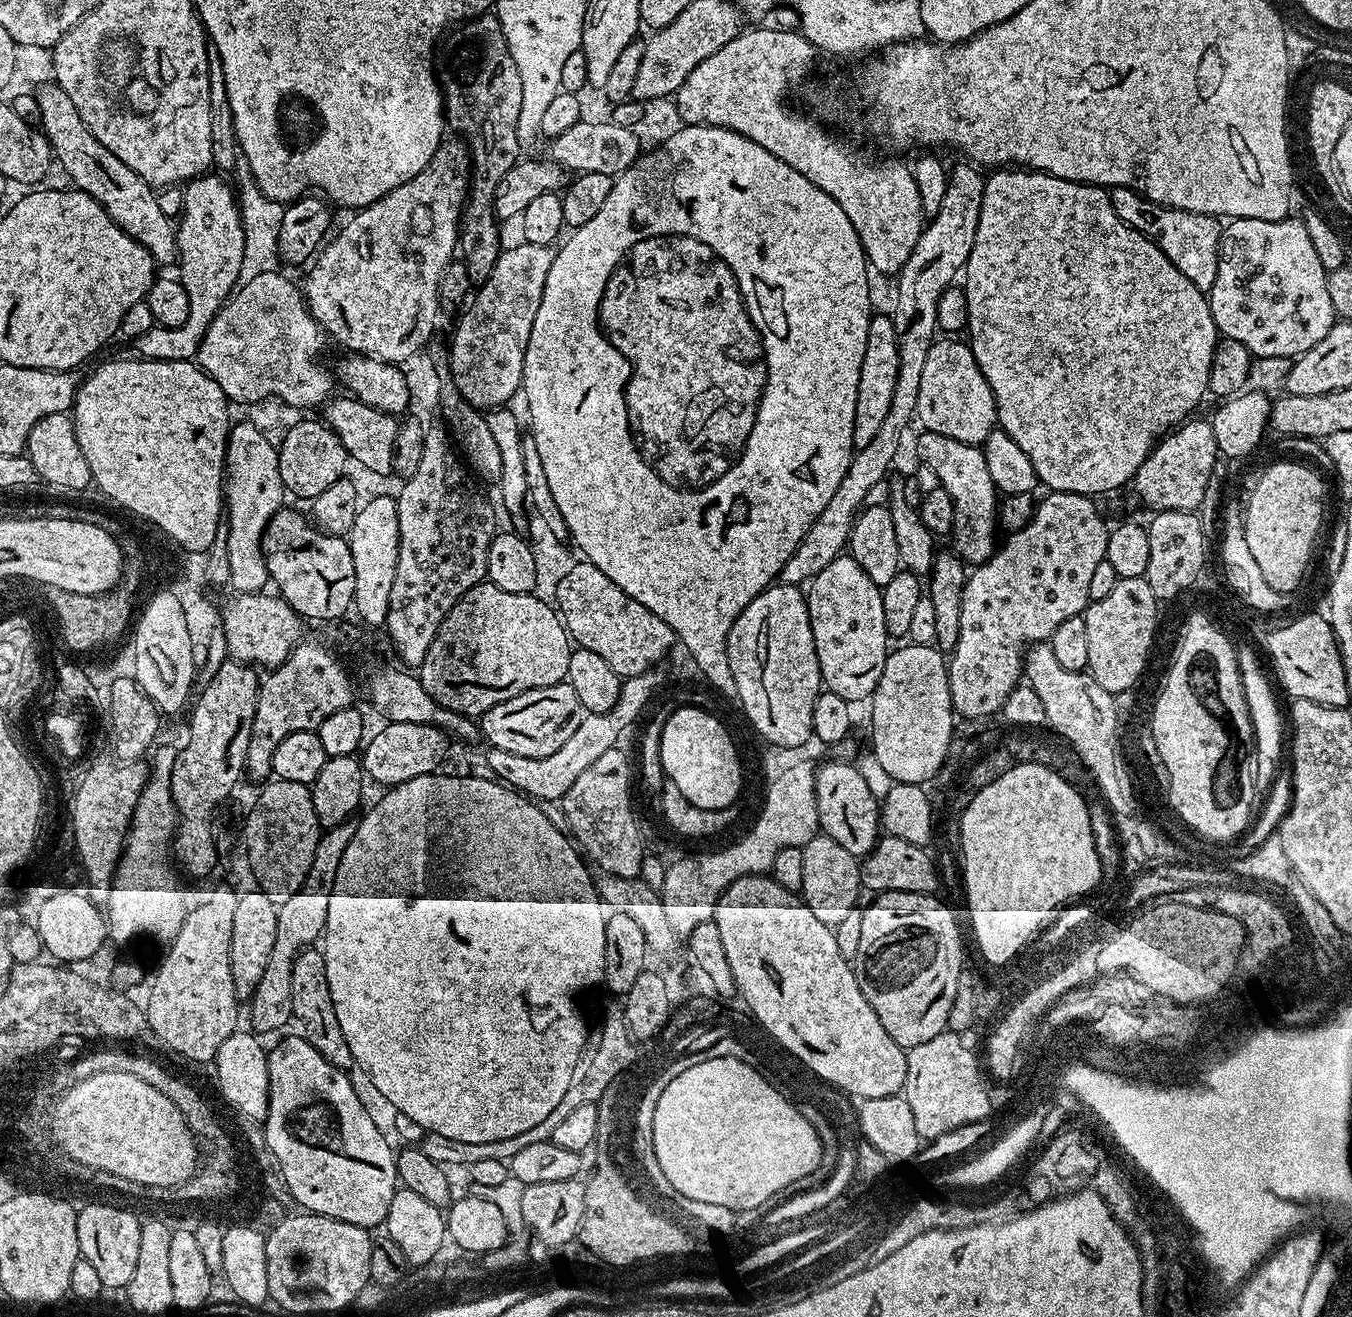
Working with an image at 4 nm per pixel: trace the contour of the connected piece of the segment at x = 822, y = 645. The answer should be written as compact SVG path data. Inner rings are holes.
M850 554L837 556L826 570L812 577L806 588L821 681L827 691L849 702L867 701L871 697L890 655L890 633L884 621L880 594L881 589Z

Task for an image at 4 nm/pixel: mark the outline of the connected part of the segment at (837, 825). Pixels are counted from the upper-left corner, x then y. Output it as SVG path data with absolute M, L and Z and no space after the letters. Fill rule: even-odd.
M824 764L821 768L815 769L816 773L816 805L818 806L818 818L823 835L829 836L838 842L839 846L848 850L849 854L857 858L868 855L876 841L882 835L882 825L880 822L880 804L878 796L872 793L872 788L868 785L868 780L852 764Z

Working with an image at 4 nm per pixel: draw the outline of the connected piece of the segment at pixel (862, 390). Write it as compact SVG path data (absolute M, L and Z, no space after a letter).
M873 315L872 321L868 323L868 345L866 346L866 354L862 358L862 370L858 382L856 417L854 418L854 434L852 435L852 439L857 445L871 445L873 443L871 440L875 441L881 435L882 429L885 427L884 419L887 418L888 411L892 408L892 395L898 391L896 379L899 369L900 346L896 321L891 315Z

